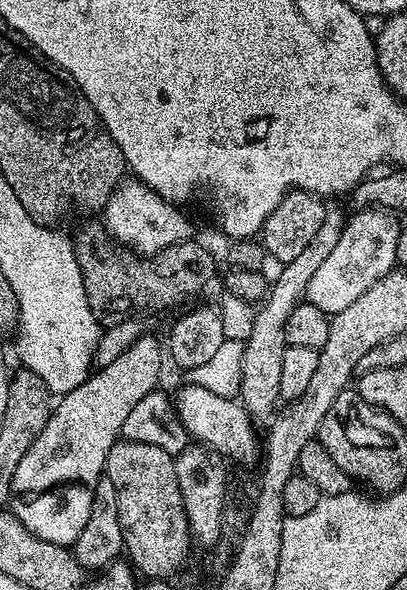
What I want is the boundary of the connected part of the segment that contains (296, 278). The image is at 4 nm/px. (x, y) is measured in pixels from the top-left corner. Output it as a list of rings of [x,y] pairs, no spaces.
[[[333,206],[327,207],[324,222],[321,223],[320,230],[316,232],[316,238],[312,240],[308,250],[304,250],[297,258],[292,258],[292,262],[285,264],[284,274],[281,275],[278,282],[271,285],[269,296],[261,305],[262,312],[258,312],[254,316],[250,337],[244,340],[240,400],[250,419],[255,422],[266,419],[269,421],[271,419],[270,411],[273,410],[274,403],[280,400],[278,387],[280,386],[280,372],[284,370],[284,354],[288,347],[286,327],[289,316],[296,310],[298,304],[303,303],[312,276],[323,265],[324,258],[328,257],[328,254],[332,254],[332,250],[340,242],[347,219],[347,213],[344,214]]]

